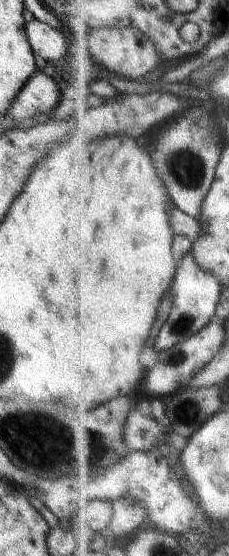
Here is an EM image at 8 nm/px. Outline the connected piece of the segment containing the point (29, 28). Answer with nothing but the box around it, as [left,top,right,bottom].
[25,19,72,63]

